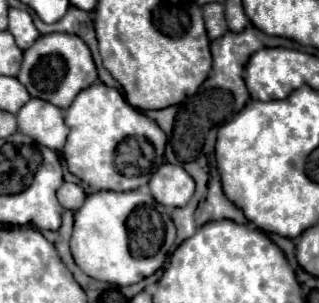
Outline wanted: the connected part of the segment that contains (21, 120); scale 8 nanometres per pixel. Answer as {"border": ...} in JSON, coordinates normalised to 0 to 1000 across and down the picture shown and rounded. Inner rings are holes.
{"border":[[[100,323],[69,370],[50,376],[56,429],[157,495],[188,495],[207,469],[207,409],[194,363],[144,330]]]}

